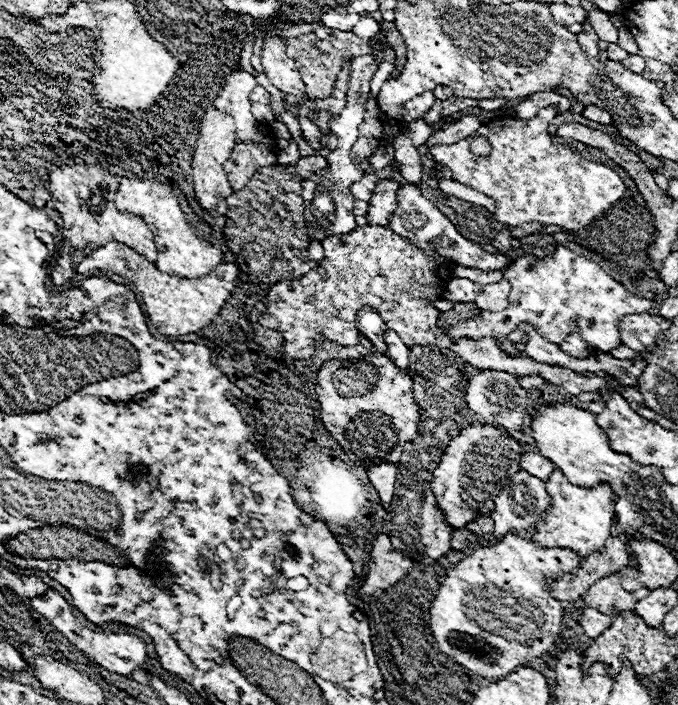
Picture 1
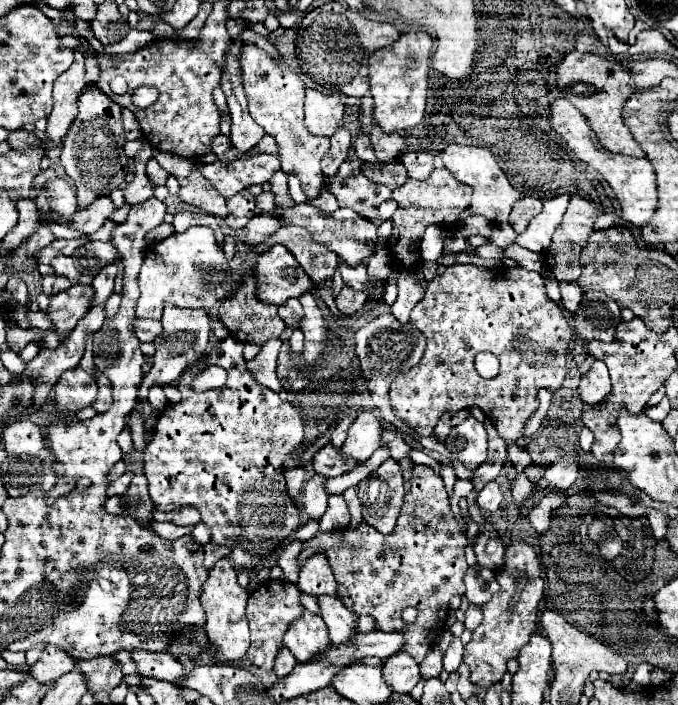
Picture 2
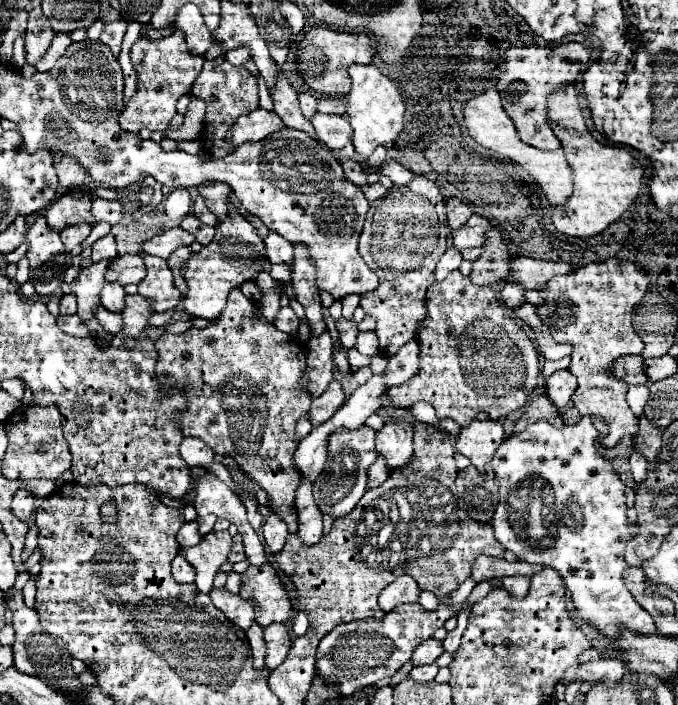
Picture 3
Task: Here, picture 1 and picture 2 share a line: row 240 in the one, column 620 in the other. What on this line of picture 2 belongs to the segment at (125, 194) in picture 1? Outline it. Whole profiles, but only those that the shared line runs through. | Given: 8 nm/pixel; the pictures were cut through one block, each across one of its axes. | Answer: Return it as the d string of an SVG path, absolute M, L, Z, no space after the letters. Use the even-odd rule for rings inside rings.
M554 100L548 106L548 118L550 118L550 126L554 132L558 132L568 148L574 152L574 156L582 162L586 162L588 166L592 166L596 172L600 172L604 176L604 180L612 186L620 208L624 214L620 214L620 218L624 222L630 222L634 226L642 226L646 220L652 218L652 214L656 212L656 204L658 204L658 196L656 196L656 176L654 176L654 168L646 158L632 158L632 156L622 156L622 154L612 154L608 150L604 150L598 142L598 138L594 136L592 128L588 126L586 118L568 102L568 100Z

